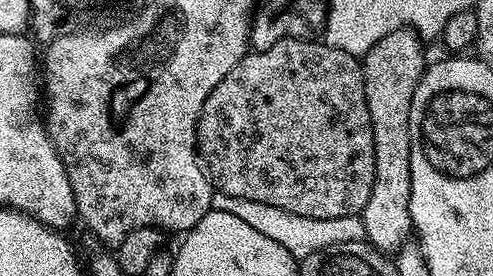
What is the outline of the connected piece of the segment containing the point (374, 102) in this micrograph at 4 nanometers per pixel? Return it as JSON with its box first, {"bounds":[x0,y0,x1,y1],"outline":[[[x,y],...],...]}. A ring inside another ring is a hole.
{"bounds":[361,29,425,253],"outline":[[[399,29],[383,37],[361,59],[375,150],[373,193],[369,193],[361,218],[366,242],[380,253],[398,252],[412,230],[409,213],[409,105],[425,70],[422,46],[424,44],[415,32]]]}

